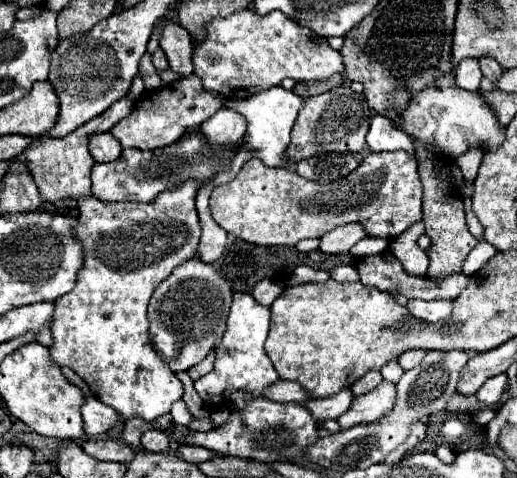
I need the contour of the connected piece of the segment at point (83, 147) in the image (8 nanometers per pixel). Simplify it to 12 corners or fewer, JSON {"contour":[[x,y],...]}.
{"contour":[[123,97],[61,139],[25,149],[41,199],[93,197],[89,137],[129,115]]}

